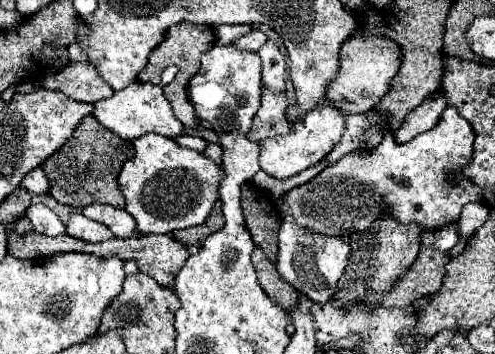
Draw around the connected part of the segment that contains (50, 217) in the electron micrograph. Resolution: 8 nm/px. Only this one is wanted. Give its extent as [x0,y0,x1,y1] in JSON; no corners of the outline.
[26,205,66,237]

